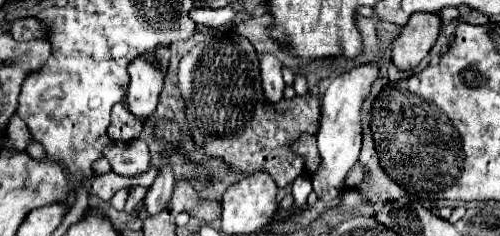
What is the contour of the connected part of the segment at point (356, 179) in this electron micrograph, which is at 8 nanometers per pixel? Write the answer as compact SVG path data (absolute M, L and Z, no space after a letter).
M355 163L355 167L349 171L349 175L347 175L345 183L347 183L347 187L349 187L349 189L355 189L355 187L359 187L365 179L367 179L367 171L363 171L361 163Z

